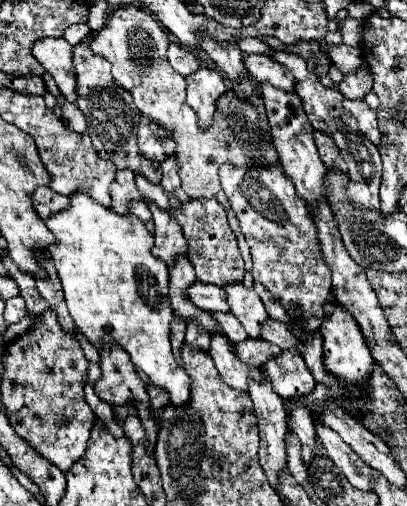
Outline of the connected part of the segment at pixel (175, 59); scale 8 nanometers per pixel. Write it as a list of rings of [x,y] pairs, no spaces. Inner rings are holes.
[[[169,44],[167,58],[169,58],[169,64],[181,76],[191,76],[191,72],[195,72],[197,66],[199,66],[199,60],[197,60],[195,52],[189,50],[189,48],[181,48],[181,44]]]

